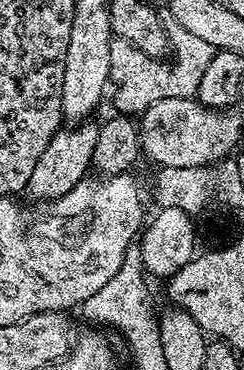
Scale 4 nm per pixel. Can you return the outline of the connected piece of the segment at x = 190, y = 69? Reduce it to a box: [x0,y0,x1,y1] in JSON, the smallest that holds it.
[120,27,214,105]

